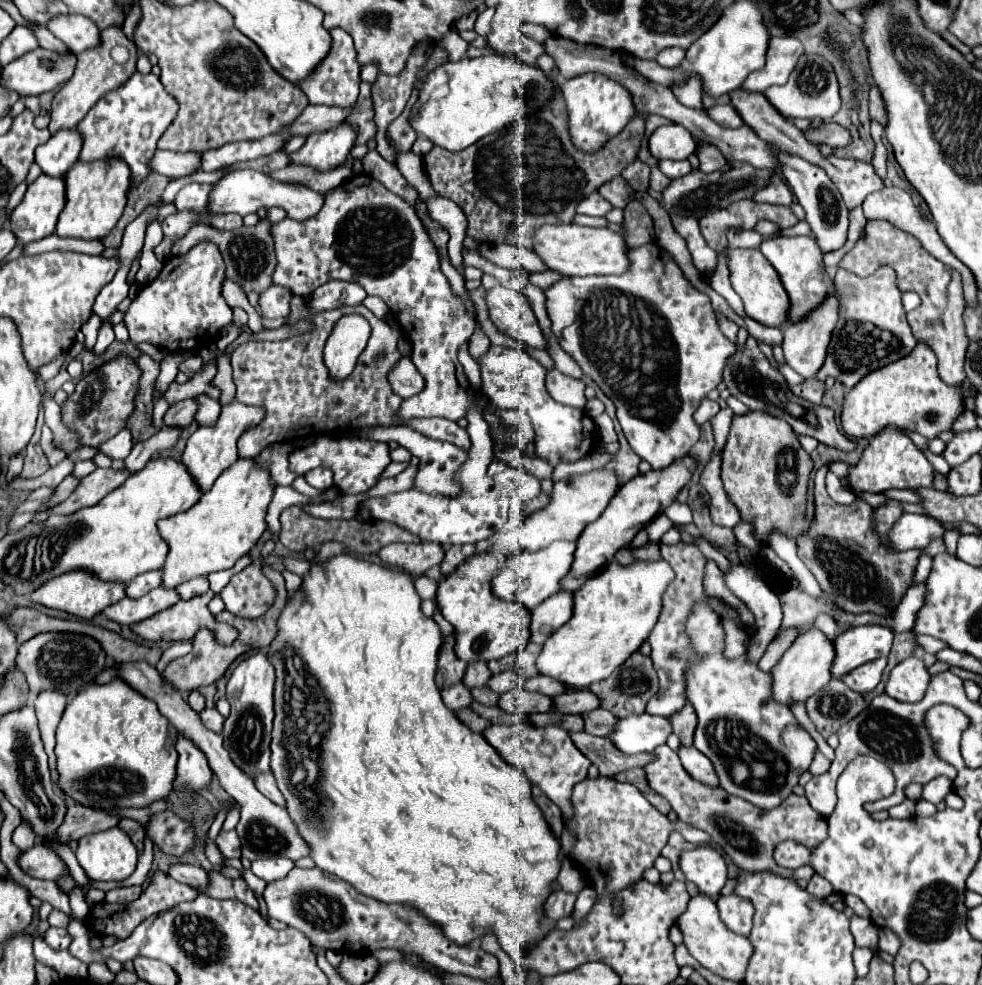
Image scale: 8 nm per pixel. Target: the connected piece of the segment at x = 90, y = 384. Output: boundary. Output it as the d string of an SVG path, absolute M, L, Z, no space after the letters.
M116 358L78 382L76 390L60 406L60 416L66 428L78 434L80 446L98 446L124 428L126 418L134 410L138 378L140 370L130 358Z

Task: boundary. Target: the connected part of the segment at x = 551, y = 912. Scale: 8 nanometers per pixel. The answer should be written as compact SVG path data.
M556 890L550 894L548 902L546 902L546 914L552 922L558 922L564 916L570 916L574 912L574 902L576 902L576 894L574 892L564 892L564 890Z

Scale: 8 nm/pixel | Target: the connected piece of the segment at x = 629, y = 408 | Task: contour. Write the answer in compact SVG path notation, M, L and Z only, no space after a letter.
M650 242L650 244L638 246L638 248L630 248L626 254L628 254L628 260L630 260L630 268L624 274L620 274L620 276L584 276L584 278L568 278L568 276L562 276L556 284L552 284L550 288L544 290L544 294L546 294L546 310L548 310L548 318L552 322L552 332L554 332L556 340L558 340L560 348L566 354L570 354L576 360L576 364L582 368L582 372L586 376L590 376L600 386L600 390L614 402L614 406L616 406L616 418L618 418L618 422L622 426L622 432L624 432L628 444L632 446L632 450L642 460L646 460L654 470L660 470L660 468L670 466L676 458L686 456L690 452L690 448L698 442L700 428L694 422L692 414L700 406L700 402L706 398L706 394L710 390L714 390L722 382L722 372L724 372L726 360L736 352L736 344L732 344L730 340L726 340L726 336L722 334L722 330L718 326L718 320L714 316L710 298L704 292L696 290L684 278L682 270L678 268L678 264L670 256L670 252L666 252L658 242Z

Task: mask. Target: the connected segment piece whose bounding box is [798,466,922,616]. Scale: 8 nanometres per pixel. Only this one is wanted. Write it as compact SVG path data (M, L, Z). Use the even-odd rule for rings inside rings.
M822 466L816 472L816 480L814 480L816 518L810 522L810 532L806 532L806 536L802 536L802 540L798 540L798 556L808 566L808 570L816 576L816 580L820 582L822 590L830 596L830 600L834 600L834 604L838 608L842 608L844 612L850 612L850 614L872 612L878 616L892 616L892 612L900 604L902 596L912 586L918 556L922 552L920 550L910 550L904 554L888 552L882 546L882 542L878 540L880 538L878 532L874 530L874 508L870 504L866 504L864 500L854 500L848 506L836 504L826 492L826 484L824 484L826 474L828 474L828 466Z

